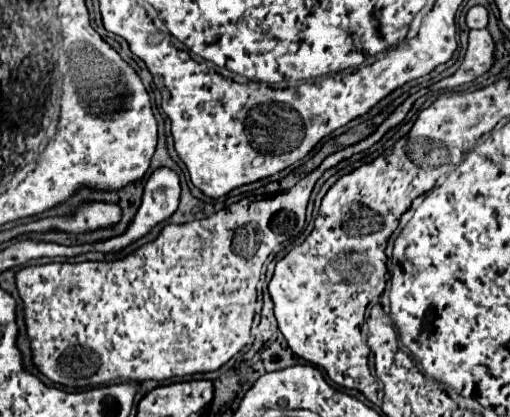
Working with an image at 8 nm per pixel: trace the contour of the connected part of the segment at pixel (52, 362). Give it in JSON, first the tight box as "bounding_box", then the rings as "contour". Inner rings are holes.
{"bounding_box":[16,29,494,389],"contour":[[[480,29],[480,31],[470,31],[468,33],[468,47],[466,47],[466,55],[462,59],[462,65],[458,67],[458,71],[450,77],[446,77],[441,81],[435,83],[431,87],[421,88],[416,93],[411,94],[407,100],[398,106],[398,109],[394,113],[390,113],[384,123],[372,133],[368,135],[366,139],[350,145],[350,147],[344,147],[332,155],[328,155],[320,167],[316,167],[312,173],[308,173],[304,179],[300,179],[292,189],[288,191],[282,191],[282,193],[276,193],[276,195],[250,195],[250,197],[244,197],[236,203],[232,203],[230,207],[222,209],[222,211],[216,211],[212,213],[210,217],[204,217],[204,219],[194,219],[190,223],[182,223],[182,225],[174,225],[174,223],[168,223],[164,225],[164,229],[158,233],[158,237],[150,243],[144,243],[140,245],[138,249],[134,249],[132,253],[128,253],[126,257],[122,259],[114,259],[114,261],[84,261],[84,263],[48,263],[48,265],[30,265],[30,267],[22,267],[18,273],[16,273],[16,289],[18,289],[18,295],[20,299],[24,301],[24,323],[26,323],[26,333],[28,333],[28,339],[30,339],[30,347],[32,347],[32,361],[36,365],[36,369],[40,373],[44,373],[50,381],[62,385],[62,387],[70,387],[70,389],[76,389],[76,387],[86,387],[86,385],[108,385],[110,381],[146,381],[146,379],[156,379],[156,381],[164,381],[164,379],[170,379],[170,377],[188,377],[188,375],[198,375],[198,373],[210,373],[210,371],[216,371],[220,369],[224,363],[228,363],[238,351],[242,351],[242,347],[248,343],[250,339],[250,327],[252,327],[252,317],[254,317],[254,309],[256,309],[256,285],[258,285],[258,279],[260,279],[260,271],[262,271],[262,265],[266,261],[266,257],[272,253],[272,249],[276,245],[280,245],[282,241],[298,235],[304,227],[304,217],[306,217],[306,203],[310,199],[310,193],[312,193],[312,187],[314,183],[318,181],[318,177],[330,169],[332,165],[336,165],[338,161],[346,160],[355,154],[361,154],[368,151],[390,127],[398,125],[407,113],[412,108],[413,104],[423,95],[433,90],[453,90],[462,85],[462,83],[468,83],[472,81],[474,77],[482,75],[484,71],[490,69],[494,61],[494,41],[488,33],[488,29]],[[250,223],[256,223],[254,229],[258,233],[258,243],[252,243],[252,225]]]}

